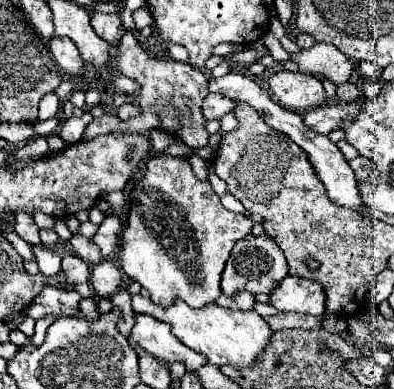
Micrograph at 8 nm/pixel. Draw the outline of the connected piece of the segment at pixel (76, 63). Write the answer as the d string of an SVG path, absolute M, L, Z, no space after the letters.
M53 37L49 41L49 49L53 53L55 63L67 73L67 75L79 75L83 69L83 61L79 57L79 51L75 47L73 41L65 39L65 37Z

